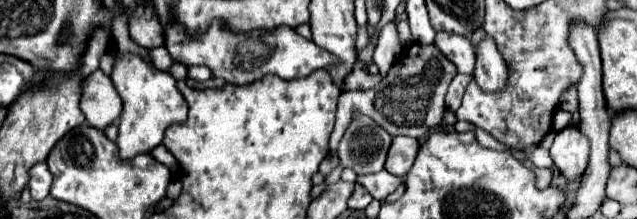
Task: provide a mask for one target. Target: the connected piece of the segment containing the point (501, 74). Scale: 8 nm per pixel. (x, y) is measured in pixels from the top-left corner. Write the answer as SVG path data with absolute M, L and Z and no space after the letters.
M489 35L477 45L477 63L473 75L483 91L497 91L507 81L507 65Z

